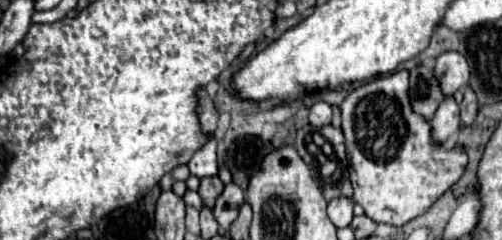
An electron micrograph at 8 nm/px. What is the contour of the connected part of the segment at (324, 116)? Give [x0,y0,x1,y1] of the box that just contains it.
[309,101,331,127]

